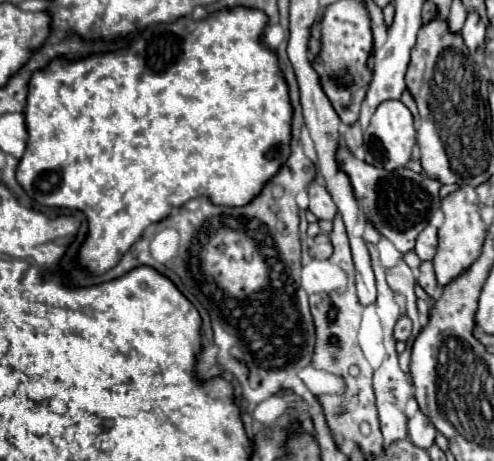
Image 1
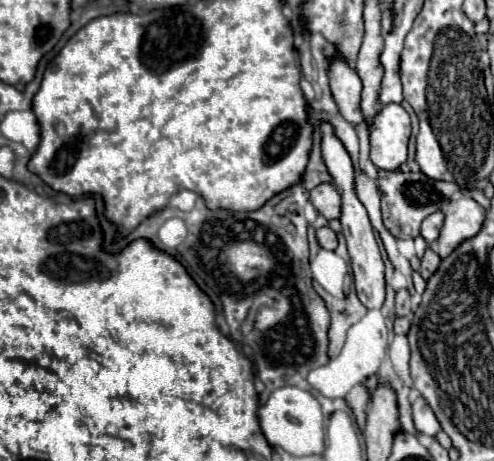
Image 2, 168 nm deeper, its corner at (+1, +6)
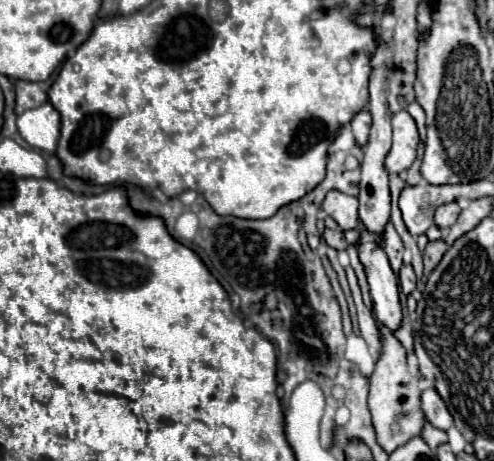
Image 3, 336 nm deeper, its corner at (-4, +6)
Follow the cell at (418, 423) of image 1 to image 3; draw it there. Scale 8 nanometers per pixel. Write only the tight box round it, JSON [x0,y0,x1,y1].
[422,389,452,429]

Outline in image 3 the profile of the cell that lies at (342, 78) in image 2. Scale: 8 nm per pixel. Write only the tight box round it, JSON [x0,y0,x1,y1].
[352,109,370,145]

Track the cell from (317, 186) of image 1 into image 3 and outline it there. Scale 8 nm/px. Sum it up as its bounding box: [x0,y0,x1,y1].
[322,191,358,231]

